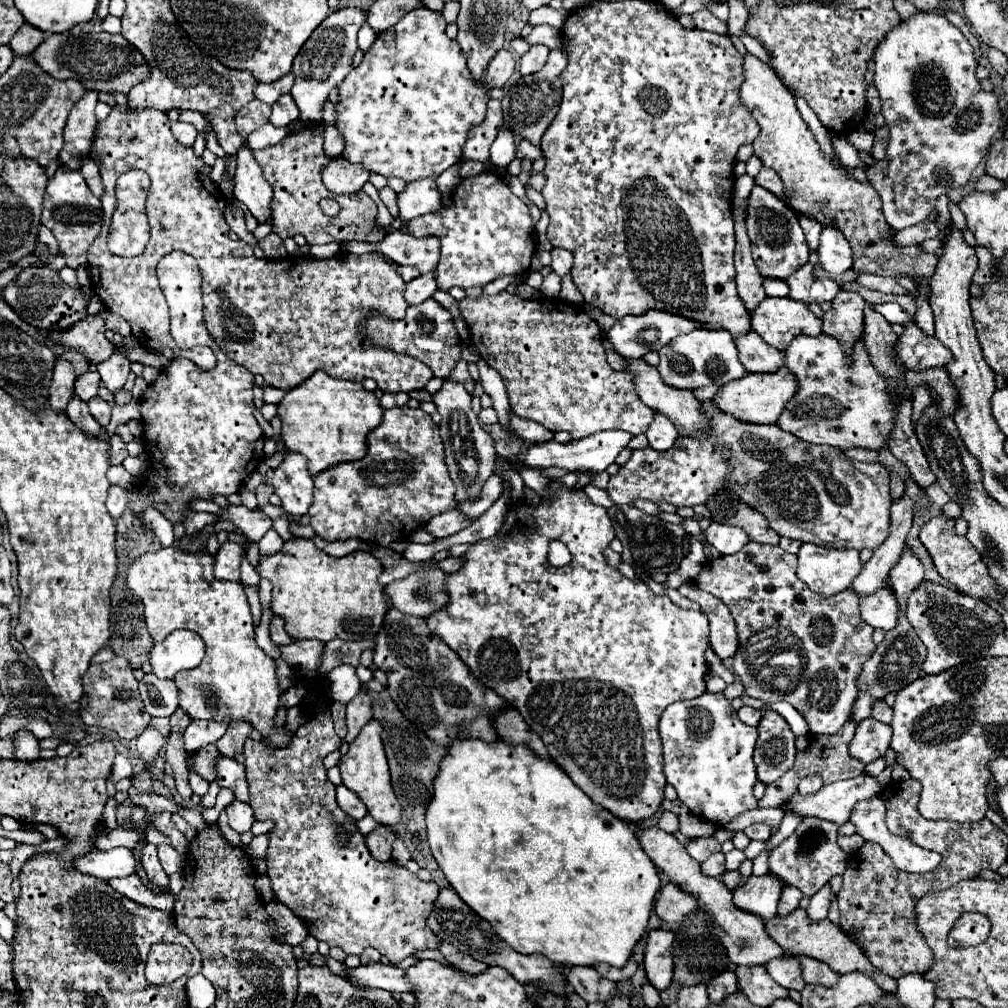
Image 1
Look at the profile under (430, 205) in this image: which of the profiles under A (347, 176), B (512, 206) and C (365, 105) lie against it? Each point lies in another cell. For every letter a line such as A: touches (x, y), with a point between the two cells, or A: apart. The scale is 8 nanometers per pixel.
A: apart
B: touches (422, 215)
C: touches (421, 179)

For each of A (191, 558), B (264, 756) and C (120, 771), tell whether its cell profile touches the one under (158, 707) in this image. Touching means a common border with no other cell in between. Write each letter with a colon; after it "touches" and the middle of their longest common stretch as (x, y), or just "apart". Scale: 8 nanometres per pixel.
A: touches (177, 691)
B: apart
C: apart

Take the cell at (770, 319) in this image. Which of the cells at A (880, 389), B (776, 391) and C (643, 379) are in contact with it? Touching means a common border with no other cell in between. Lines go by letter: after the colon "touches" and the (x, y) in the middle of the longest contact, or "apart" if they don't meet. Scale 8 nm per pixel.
A: touches (798, 335)
B: apart
C: apart

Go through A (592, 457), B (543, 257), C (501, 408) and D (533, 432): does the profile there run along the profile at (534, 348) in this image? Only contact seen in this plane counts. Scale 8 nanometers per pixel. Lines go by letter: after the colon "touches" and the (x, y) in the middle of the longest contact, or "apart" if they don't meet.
A: touches (602, 431)
B: apart
C: touches (502, 380)
D: touches (532, 420)

